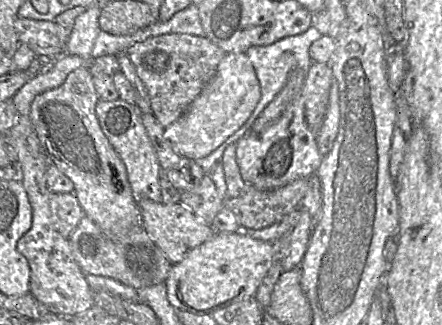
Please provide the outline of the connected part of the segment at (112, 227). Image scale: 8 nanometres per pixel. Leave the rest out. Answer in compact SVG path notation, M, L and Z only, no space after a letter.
M87 67L72 71L61 86L35 97L28 117L49 163L54 164L74 183L73 193L85 215L109 237L121 238L141 224L140 209L129 184L125 164L103 133L97 119L95 108L100 99L93 79Z

